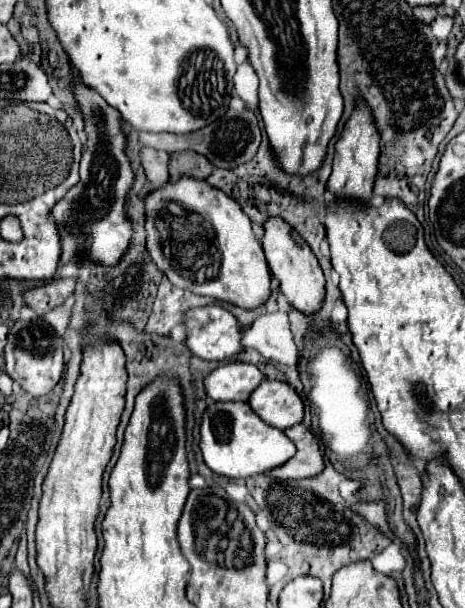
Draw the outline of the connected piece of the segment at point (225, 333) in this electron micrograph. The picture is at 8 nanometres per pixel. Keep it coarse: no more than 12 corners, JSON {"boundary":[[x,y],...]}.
{"boundary":[[218,304],[184,314],[186,346],[202,360],[242,350],[236,318]]}

